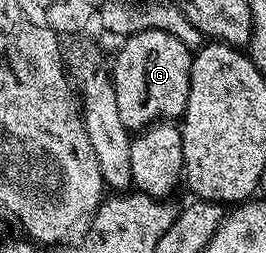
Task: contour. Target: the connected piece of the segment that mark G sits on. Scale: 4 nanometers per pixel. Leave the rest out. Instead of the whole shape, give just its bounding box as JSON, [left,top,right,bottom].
[110,30,193,130]

